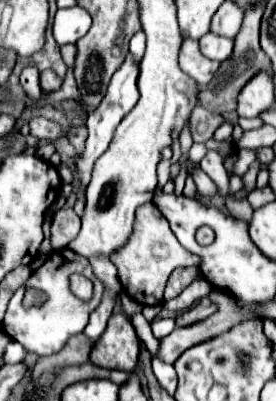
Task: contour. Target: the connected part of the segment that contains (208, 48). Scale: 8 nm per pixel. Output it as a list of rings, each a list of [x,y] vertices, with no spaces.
[[[206,33],[200,41],[200,51],[208,57],[208,59],[214,59],[214,61],[224,61],[232,55],[232,47],[234,47],[234,39],[228,39],[228,37],[220,37],[216,33]]]

